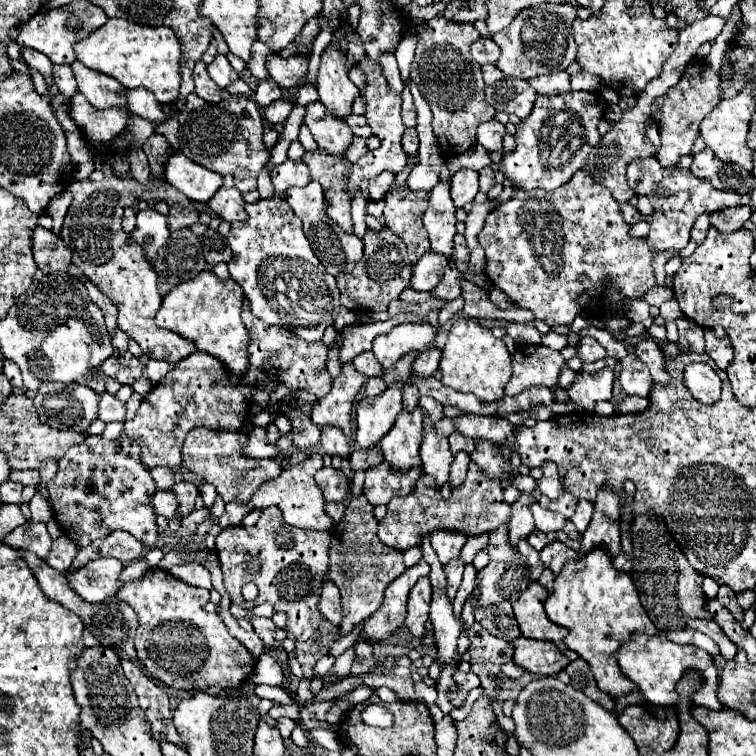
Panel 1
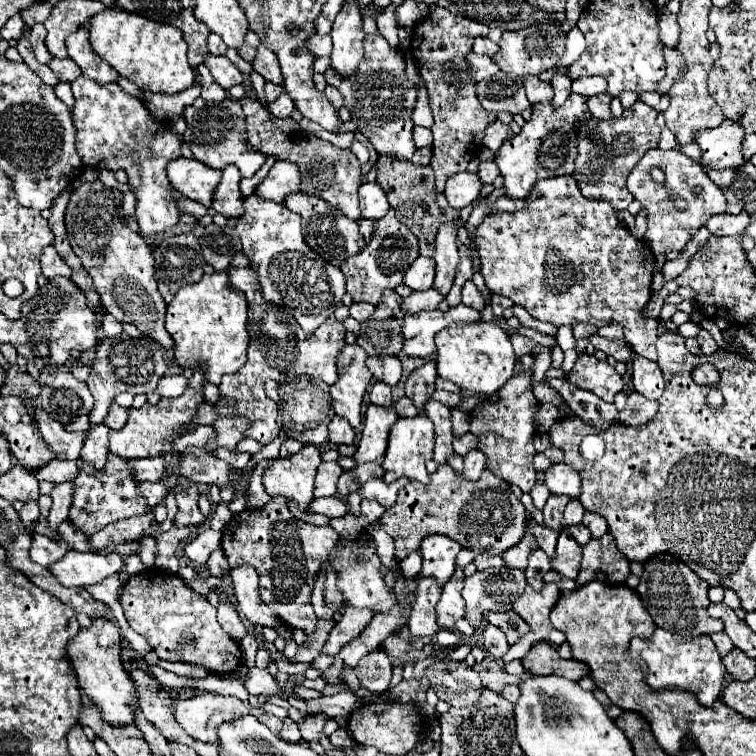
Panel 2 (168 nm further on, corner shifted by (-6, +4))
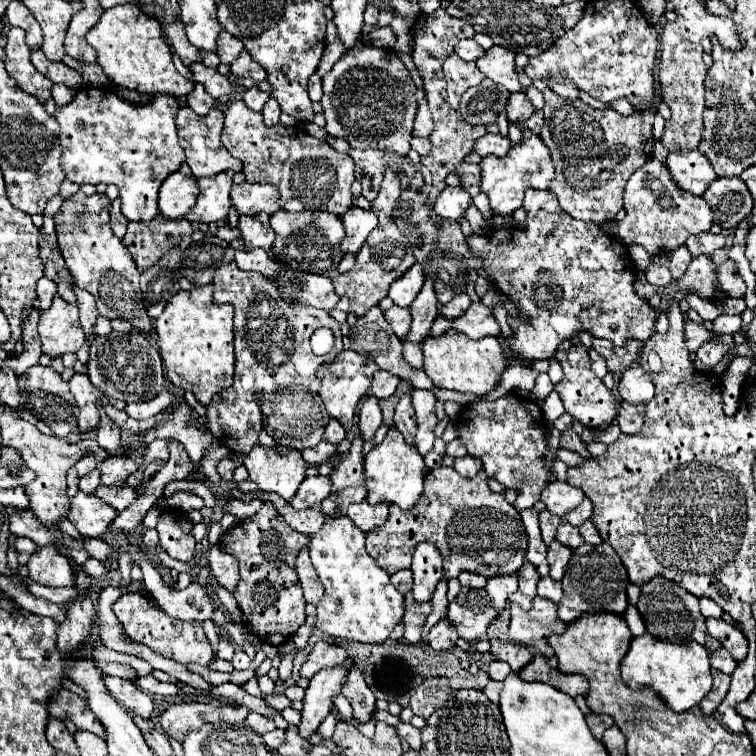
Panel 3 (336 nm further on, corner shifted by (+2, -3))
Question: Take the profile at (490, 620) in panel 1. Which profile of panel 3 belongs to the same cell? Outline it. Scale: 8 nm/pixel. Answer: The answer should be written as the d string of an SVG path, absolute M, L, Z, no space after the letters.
M500 639L490 641L490 653L494 655L496 661L506 661L514 673L524 669L532 661L532 651L528 647L516 645L516 643L506 643Z

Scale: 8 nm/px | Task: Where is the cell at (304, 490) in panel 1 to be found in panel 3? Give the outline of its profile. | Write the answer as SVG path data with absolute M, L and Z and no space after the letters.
M260 443L244 457L242 463L250 473L250 481L254 481L262 491L278 493L286 501L294 497L308 469L300 451L294 449L278 453L276 447L262 447Z

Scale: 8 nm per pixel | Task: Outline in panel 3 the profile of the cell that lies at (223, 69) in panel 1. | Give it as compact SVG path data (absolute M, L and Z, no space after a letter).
M192 63L188 69L190 69L190 73L192 73L192 79L194 79L196 83L202 83L204 89L206 89L214 99L218 99L220 95L230 95L232 83L228 81L228 77L220 75L216 69L206 67L204 63Z

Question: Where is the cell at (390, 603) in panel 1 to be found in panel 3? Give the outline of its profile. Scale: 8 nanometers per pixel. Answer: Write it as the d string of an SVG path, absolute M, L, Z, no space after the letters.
M332 667L332 669L322 669L318 675L310 679L310 685L306 689L306 695L302 699L304 709L302 709L302 719L298 725L298 735L302 739L310 739L318 725L326 719L332 707L332 697L338 695L338 683L342 683L342 675L346 675L346 667Z

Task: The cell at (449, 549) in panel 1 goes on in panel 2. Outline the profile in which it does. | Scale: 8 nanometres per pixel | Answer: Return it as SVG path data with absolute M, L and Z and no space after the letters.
M430 534L422 540L422 576L434 576L442 586L456 570L456 556L460 552L460 544L442 536Z

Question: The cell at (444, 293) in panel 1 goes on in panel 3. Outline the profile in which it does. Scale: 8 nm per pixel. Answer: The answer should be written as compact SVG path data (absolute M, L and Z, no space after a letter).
M394 305L394 307L390 307L388 311L384 311L384 319L390 323L390 327L392 327L392 331L402 339L406 333L408 333L408 329L410 329L410 323L412 323L412 319L410 319L410 311L404 307L398 307L398 305Z

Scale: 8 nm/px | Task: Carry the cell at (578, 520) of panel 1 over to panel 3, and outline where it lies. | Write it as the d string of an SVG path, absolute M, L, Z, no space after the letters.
M592 521L582 523L582 525L580 525L580 533L582 533L584 541L590 543L590 545L598 545L598 543L602 543L602 537L600 537L600 533L598 533L598 529L594 527Z

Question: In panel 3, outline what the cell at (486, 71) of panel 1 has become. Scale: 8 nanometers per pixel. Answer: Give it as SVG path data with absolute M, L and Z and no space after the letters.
M452 53L446 61L444 61L444 77L448 83L448 105L452 109L458 109L460 97L468 87L478 85L484 75L482 71L476 67L476 63L468 63L464 59L460 59L456 53Z

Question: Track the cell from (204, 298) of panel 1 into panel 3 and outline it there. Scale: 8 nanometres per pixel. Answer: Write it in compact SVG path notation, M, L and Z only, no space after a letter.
M212 285L178 291L154 323L156 341L164 369L174 387L192 391L200 405L208 405L216 393L230 387L234 375L232 347L232 315L230 305L212 303Z

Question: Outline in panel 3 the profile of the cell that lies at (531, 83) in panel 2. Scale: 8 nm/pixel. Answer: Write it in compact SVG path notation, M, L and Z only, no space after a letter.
M520 91L520 93L512 93L506 105L506 115L508 115L508 123L510 125L520 125L526 119L530 119L530 115L534 113L532 103L528 101L528 97Z

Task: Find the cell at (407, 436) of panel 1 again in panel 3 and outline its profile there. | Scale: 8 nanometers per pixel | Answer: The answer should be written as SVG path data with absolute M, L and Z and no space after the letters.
M390 427L384 441L378 443L364 457L364 479L366 479L364 485L368 489L366 501L370 505L378 505L378 503L388 503L390 505L390 503L394 503L402 511L408 511L414 505L414 501L418 501L418 495L424 489L426 473L428 473L428 469L424 465L424 459L416 451L416 447L410 447L402 439L402 433L396 427Z

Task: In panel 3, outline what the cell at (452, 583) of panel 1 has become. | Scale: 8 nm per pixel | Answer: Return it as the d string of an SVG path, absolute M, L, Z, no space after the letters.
M448 619L438 621L430 633L428 633L428 645L434 651L450 651L456 645L458 639L458 631L454 631L454 627L448 627Z

